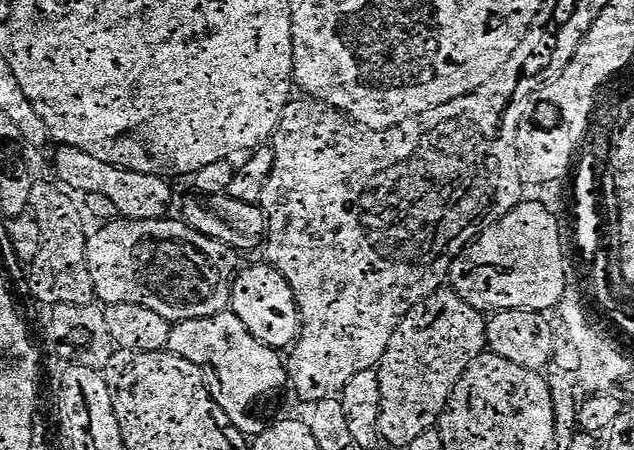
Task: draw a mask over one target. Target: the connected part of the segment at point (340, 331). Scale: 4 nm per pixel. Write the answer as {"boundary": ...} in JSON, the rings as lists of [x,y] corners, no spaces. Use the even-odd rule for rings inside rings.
{"boundary":[[[538,28],[531,29],[530,33],[527,34],[526,39],[521,42],[516,48],[514,57],[509,58],[504,68],[500,68],[500,72],[496,76],[492,76],[492,80],[488,80],[473,94],[465,94],[462,98],[452,100],[448,104],[440,104],[436,108],[432,108],[428,112],[418,114],[415,118],[410,118],[406,122],[396,124],[392,128],[387,130],[367,130],[366,127],[358,125],[357,122],[346,117],[343,111],[338,110],[335,106],[329,106],[327,102],[318,102],[315,98],[309,96],[299,97],[297,100],[292,100],[284,108],[284,112],[280,116],[278,121],[278,128],[274,132],[272,139],[272,149],[274,151],[274,167],[272,172],[268,176],[268,184],[264,184],[264,192],[262,193],[261,207],[266,213],[266,241],[264,243],[264,251],[266,250],[265,261],[269,265],[273,266],[275,270],[280,272],[280,276],[284,276],[284,280],[288,280],[288,284],[292,288],[294,293],[294,299],[298,305],[298,317],[300,319],[300,329],[298,337],[293,343],[292,349],[289,351],[288,357],[285,359],[286,369],[288,371],[288,382],[294,390],[303,398],[307,404],[313,404],[324,400],[325,398],[333,398],[341,395],[342,389],[348,384],[348,380],[352,380],[352,376],[356,376],[360,372],[365,370],[375,369],[381,363],[384,352],[388,348],[388,344],[392,340],[392,336],[396,332],[396,328],[401,324],[412,308],[416,308],[416,304],[420,304],[428,296],[432,296],[437,290],[443,289],[447,285],[450,277],[450,269],[452,264],[456,261],[461,254],[488,228],[492,228],[498,221],[506,215],[509,210],[515,206],[516,198],[513,198],[510,194],[498,194],[497,186],[498,182],[502,182],[510,174],[510,169],[514,166],[514,145],[518,142],[518,129],[522,126],[522,119],[526,116],[526,109],[530,106],[530,93],[541,91],[547,83],[553,82],[554,79],[558,78],[562,74],[562,70],[565,69],[568,63],[567,55],[558,54],[557,50],[552,46],[546,46],[545,42],[542,41],[542,34],[538,31]]]}

